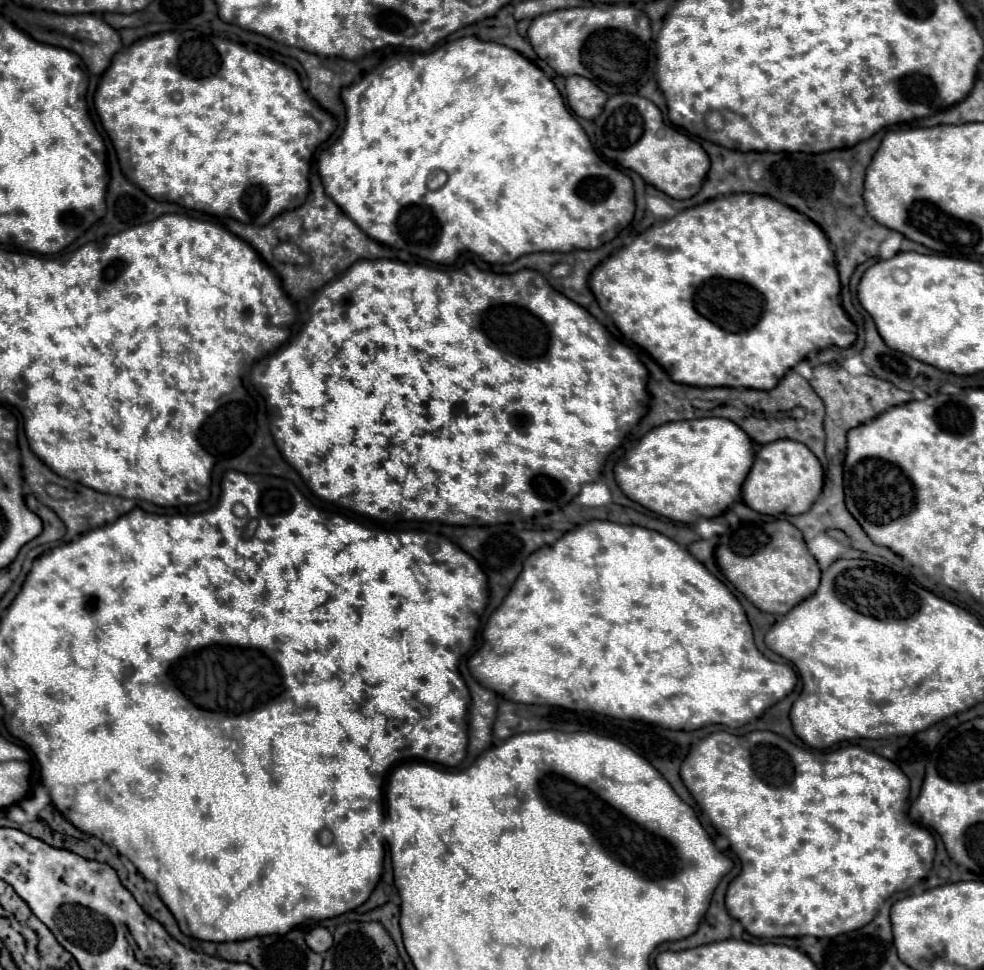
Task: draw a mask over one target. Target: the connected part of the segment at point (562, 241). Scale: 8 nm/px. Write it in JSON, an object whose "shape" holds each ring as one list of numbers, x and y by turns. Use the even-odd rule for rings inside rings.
{"shape":[[463,37,457,41,441,43,425,53,401,51,399,55,375,67,373,71,365,73,361,81,343,89,343,103,347,109,347,125,341,139,329,147,331,155,325,155,325,151,319,155,317,161,319,175,325,185,325,193,345,211,345,215,351,217,363,233,371,235,371,239,383,245,405,249,411,255,417,255,437,265,453,265,463,253,473,253,487,263,505,265,505,263,513,263,515,259,527,253,539,253,539,251,569,253,575,249,585,249,585,251,597,249,613,241,617,233,633,221,635,215,633,181,619,169,605,163,595,153,587,133,565,107,565,101,559,89,553,85,553,81,537,65,533,65,521,53,505,45,481,41,477,37],[435,169,447,173,447,183,437,191,429,191,427,179,429,173]]}

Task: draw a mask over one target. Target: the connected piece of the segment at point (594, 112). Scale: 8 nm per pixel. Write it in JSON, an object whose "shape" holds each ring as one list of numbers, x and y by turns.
{"shape":[[579,75,567,77,565,93,567,93,569,107,575,111,575,115,583,119,597,117,599,111,603,109,603,103,607,101,607,95,599,91,599,87,591,83,591,79,583,79]]}

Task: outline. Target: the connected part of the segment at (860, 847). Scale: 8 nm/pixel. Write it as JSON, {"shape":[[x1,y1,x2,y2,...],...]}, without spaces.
{"shape":[[719,731,719,733,705,737,703,741,699,741,697,745,691,747,687,759,681,765,681,779,683,779,685,787,691,791,691,795,695,797,695,801,699,803,699,807,711,819,715,829,721,835,727,833,731,849,737,853,737,857,743,865,741,875,735,877,727,889,725,903,727,903,727,911,731,913,731,917,741,921,745,931,753,937,769,939,769,937,811,935,811,937,819,937,819,939,823,939,823,937,831,939,835,935,855,931,855,929,865,927,867,923,873,921,873,917,881,909,883,901,889,899,889,895,893,895,897,891,911,889,913,885,923,881,927,877,927,873,931,871,933,857,935,857,935,839,927,829,915,825,909,819,909,815,905,813,905,805,909,799,909,789,911,789,907,775,893,761,889,761,881,755,869,753,857,745,841,747,835,751,805,751,771,731,753,731,743,737,735,737,731,733]]}

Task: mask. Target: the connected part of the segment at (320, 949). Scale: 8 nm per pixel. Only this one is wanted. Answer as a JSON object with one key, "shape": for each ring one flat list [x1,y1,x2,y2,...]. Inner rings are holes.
{"shape":[[317,925,317,927,313,927,311,931,307,931,305,941,307,941,307,945,309,945,315,953,325,953,325,951,333,945,333,935,331,935,329,929]]}

